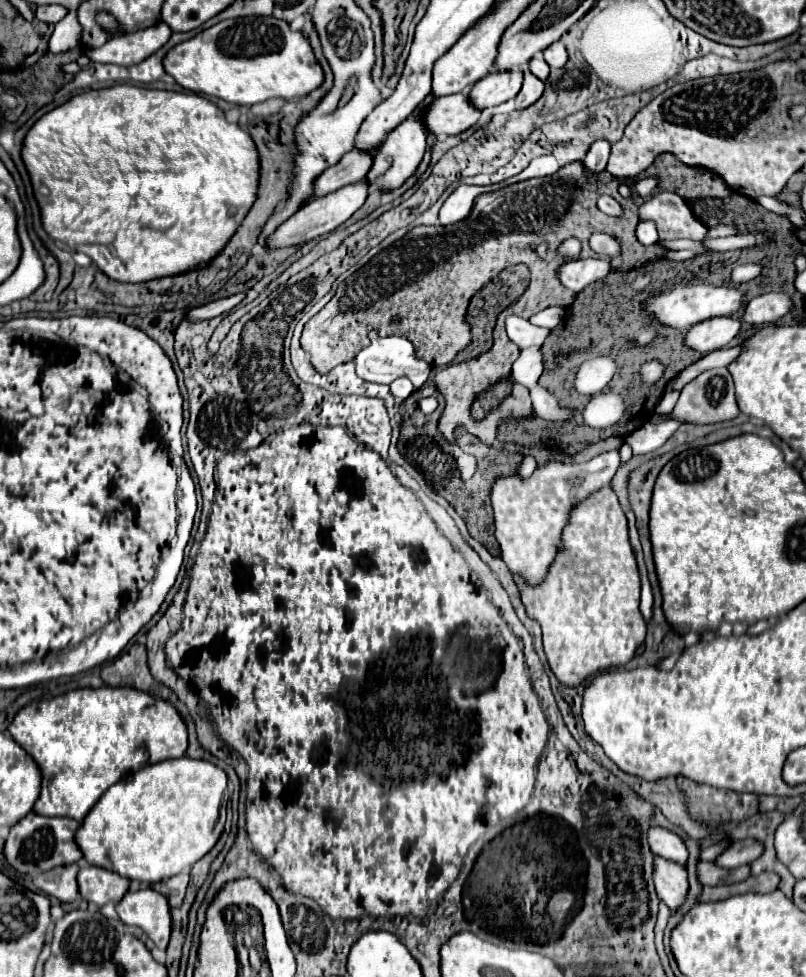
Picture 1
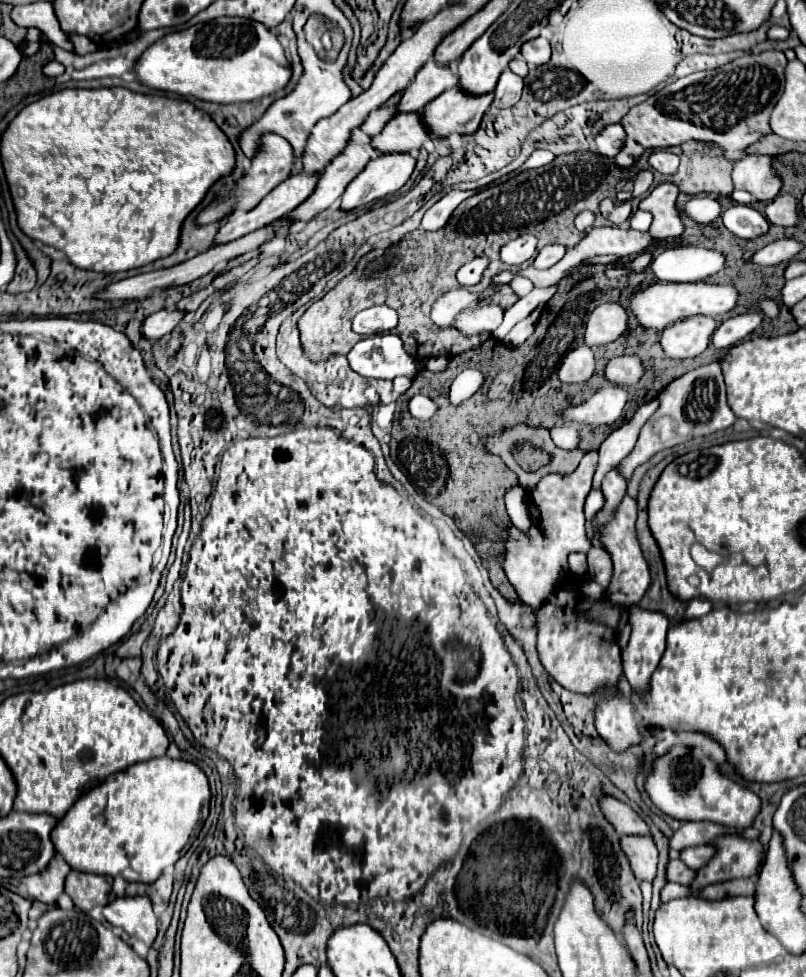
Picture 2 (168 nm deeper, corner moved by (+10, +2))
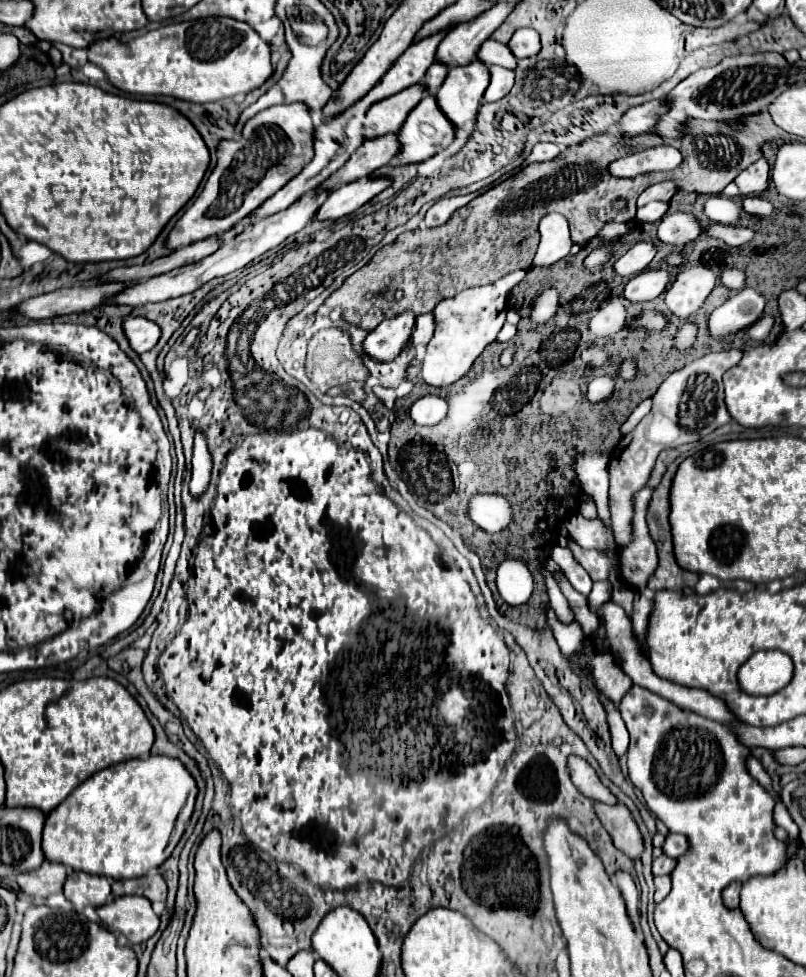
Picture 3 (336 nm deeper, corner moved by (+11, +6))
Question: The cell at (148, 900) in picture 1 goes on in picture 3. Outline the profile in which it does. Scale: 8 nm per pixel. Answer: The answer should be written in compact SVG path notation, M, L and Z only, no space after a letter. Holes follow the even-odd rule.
M141 895L117 897L97 907L97 915L107 927L117 929L131 943L143 943L159 929L159 917L151 909L151 901Z

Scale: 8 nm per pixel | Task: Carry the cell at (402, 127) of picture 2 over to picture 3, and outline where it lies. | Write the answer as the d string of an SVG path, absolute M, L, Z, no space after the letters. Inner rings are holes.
M389 133L389 135L379 135L373 139L365 139L363 145L349 157L345 167L341 167L335 175L331 175L325 183L321 183L323 189L333 191L339 187L339 183L351 183L367 177L369 173L377 171L379 167L387 165L391 161L391 155L401 151L399 135ZM389 149L393 149L389 153Z

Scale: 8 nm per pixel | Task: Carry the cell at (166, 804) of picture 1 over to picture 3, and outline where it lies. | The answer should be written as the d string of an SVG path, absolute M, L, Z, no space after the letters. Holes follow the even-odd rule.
M147 755L107 767L81 783L81 787L77 787L77 791L73 791L65 803L47 815L43 829L43 853L55 863L65 863L91 875L105 875L113 879L141 877L167 859L165 849L169 845L171 833L175 831L177 817L189 795L195 791L199 789L193 775L179 759L173 757Z

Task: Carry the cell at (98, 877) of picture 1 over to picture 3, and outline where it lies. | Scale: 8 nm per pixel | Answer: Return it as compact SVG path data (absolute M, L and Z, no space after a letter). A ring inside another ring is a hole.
M73 871L65 881L63 893L77 911L83 911L87 905L101 907L111 895L111 885L107 877L103 875L89 875L85 871Z

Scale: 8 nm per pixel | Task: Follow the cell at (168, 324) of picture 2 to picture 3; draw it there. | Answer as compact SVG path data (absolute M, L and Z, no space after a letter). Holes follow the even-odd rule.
M129 317L125 323L125 333L129 337L131 347L141 355L143 351L149 351L157 345L159 337L161 337L161 327L145 317Z

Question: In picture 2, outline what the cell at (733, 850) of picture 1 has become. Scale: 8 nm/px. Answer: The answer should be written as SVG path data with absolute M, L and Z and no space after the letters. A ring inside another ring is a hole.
M696 845L696 847L686 847L680 851L680 861L686 863L690 869L700 869L704 867L710 857L714 855L714 847L708 847L708 845Z

